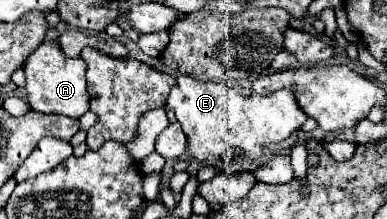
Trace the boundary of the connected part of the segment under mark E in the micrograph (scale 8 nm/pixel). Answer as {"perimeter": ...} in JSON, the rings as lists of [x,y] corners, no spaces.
{"perimeter":[[[184,74],[178,76],[170,90],[168,108],[176,112],[176,120],[182,124],[182,130],[188,136],[188,158],[200,162],[214,158],[232,162],[238,152],[246,152],[250,158],[256,158],[262,154],[264,146],[288,138],[308,118],[296,104],[292,88],[284,88],[268,96],[242,96],[228,84],[202,82]]]}

